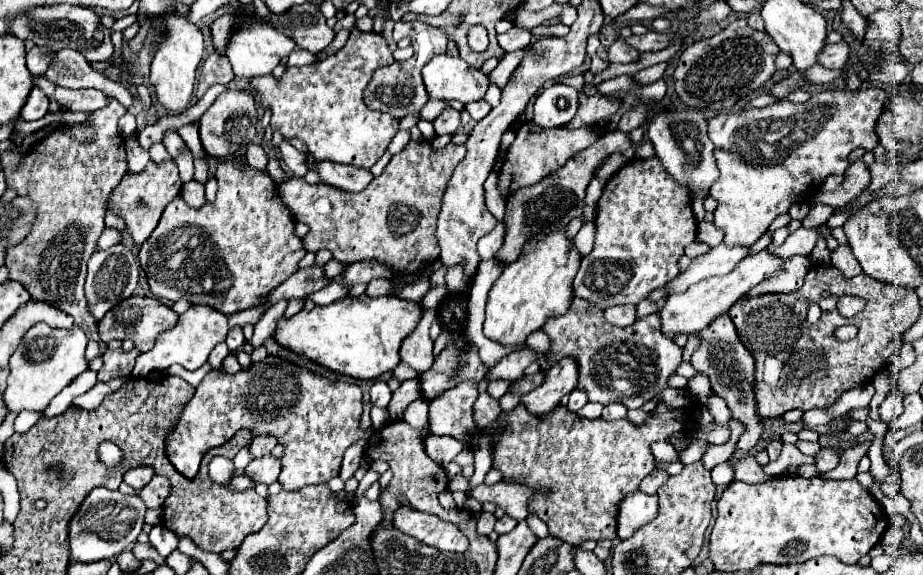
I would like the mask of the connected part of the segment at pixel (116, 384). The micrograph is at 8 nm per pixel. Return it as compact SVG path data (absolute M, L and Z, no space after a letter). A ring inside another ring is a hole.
M114 378L110 382L98 382L92 390L88 390L82 396L78 396L74 404L80 406L80 408L86 408L86 410L94 410L94 408L98 408L102 404L102 400L104 400L106 394L116 392L126 380L130 380L130 378Z

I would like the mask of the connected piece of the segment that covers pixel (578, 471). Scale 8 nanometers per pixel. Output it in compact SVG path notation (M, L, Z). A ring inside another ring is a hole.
M658 402L646 422L636 426L630 420L606 422L602 418L584 420L566 406L554 408L542 420L530 416L524 404L512 412L500 412L494 424L504 424L492 446L492 468L502 472L504 482L524 484L536 494L528 502L528 512L548 524L552 536L582 546L586 540L616 540L618 504L622 496L640 488L644 476L656 468L650 450L654 442L670 442L674 434L690 434L696 426L694 414L684 408L670 408ZM542 488L550 490L540 492Z

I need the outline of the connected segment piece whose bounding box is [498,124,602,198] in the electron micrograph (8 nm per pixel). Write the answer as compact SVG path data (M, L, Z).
M524 124L516 130L516 138L512 146L506 152L504 164L498 172L498 192L508 198L520 188L534 186L542 178L546 178L550 172L556 172L570 160L576 152L586 150L590 144L594 144L602 136L602 128L598 124L584 124L580 128L548 128L548 130L538 130L534 124L526 124L528 128L524 130Z

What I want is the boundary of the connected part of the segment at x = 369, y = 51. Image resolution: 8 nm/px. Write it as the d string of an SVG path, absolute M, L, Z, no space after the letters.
M352 30L346 46L338 50L336 54L328 56L326 60L320 60L310 66L300 66L300 68L286 68L284 76L278 80L272 74L260 76L250 80L250 90L260 98L260 104L264 110L272 112L272 130L280 128L280 134L284 136L286 142L290 140L300 140L306 144L308 152L320 162L320 160L332 160L338 164L350 164L356 168L366 168L370 170L378 158L386 152L390 140L398 132L398 120L374 112L366 106L362 106L362 92L366 90L366 84L372 80L372 74L378 68L384 68L386 64L392 64L394 56L388 50L388 44L382 36L372 34L372 32L362 32L362 30Z

